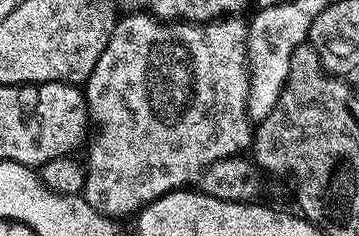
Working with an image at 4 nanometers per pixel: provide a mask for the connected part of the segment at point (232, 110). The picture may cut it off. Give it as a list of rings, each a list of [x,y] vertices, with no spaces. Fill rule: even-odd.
[[[125,16],[125,19],[116,27],[112,27],[109,35],[109,42],[103,48],[103,56],[99,56],[99,64],[95,64],[95,68],[91,72],[88,82],[84,83],[83,93],[85,101],[89,104],[89,111],[94,119],[97,118],[101,122],[105,122],[101,126],[101,136],[88,147],[89,150],[89,166],[87,165],[87,173],[85,175],[85,185],[83,187],[83,197],[85,202],[91,206],[91,208],[97,210],[99,213],[105,215],[106,218],[112,218],[114,220],[125,220],[125,217],[136,215],[138,212],[145,209],[145,207],[151,205],[156,198],[162,198],[165,194],[172,194],[174,190],[184,187],[186,184],[192,183],[196,179],[197,175],[202,170],[211,165],[212,162],[218,162],[224,158],[231,158],[240,155],[242,152],[250,149],[253,133],[251,126],[245,123],[247,119],[246,102],[249,98],[249,71],[246,65],[246,23],[241,20],[218,20],[210,24],[165,24],[165,38],[169,38],[169,52],[157,52],[159,48],[155,48],[155,56],[157,56],[157,68],[161,68],[163,72],[169,72],[173,74],[171,80],[175,80],[175,102],[177,104],[189,104],[189,122],[187,122],[187,108],[179,110],[177,112],[185,112],[185,116],[175,116],[179,122],[177,124],[171,124],[171,122],[165,122],[163,120],[153,120],[151,116],[151,110],[147,106],[147,102],[143,100],[143,92],[141,92],[141,76],[143,76],[143,56],[145,56],[145,50],[147,50],[147,44],[159,44],[161,38],[163,38],[163,24],[158,24],[152,17],[149,16]],[[181,38],[185,44],[191,44],[191,52],[189,48],[181,48],[181,46],[175,46],[175,42],[179,40],[181,44]]]

